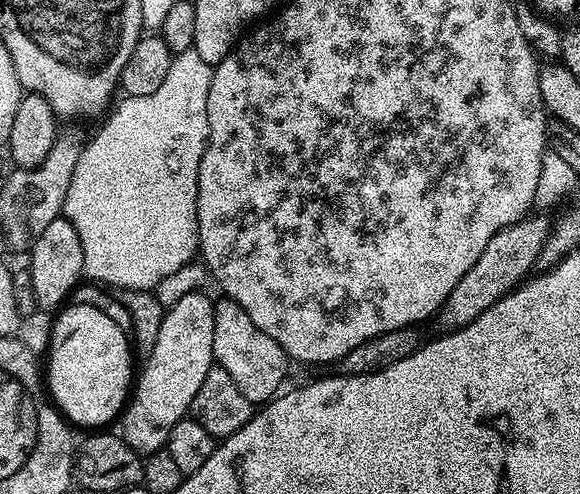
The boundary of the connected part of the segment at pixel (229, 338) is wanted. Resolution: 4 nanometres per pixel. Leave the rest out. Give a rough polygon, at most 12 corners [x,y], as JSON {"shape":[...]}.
{"shape":[[235,299],[214,305],[214,361],[265,405],[286,350]]}

